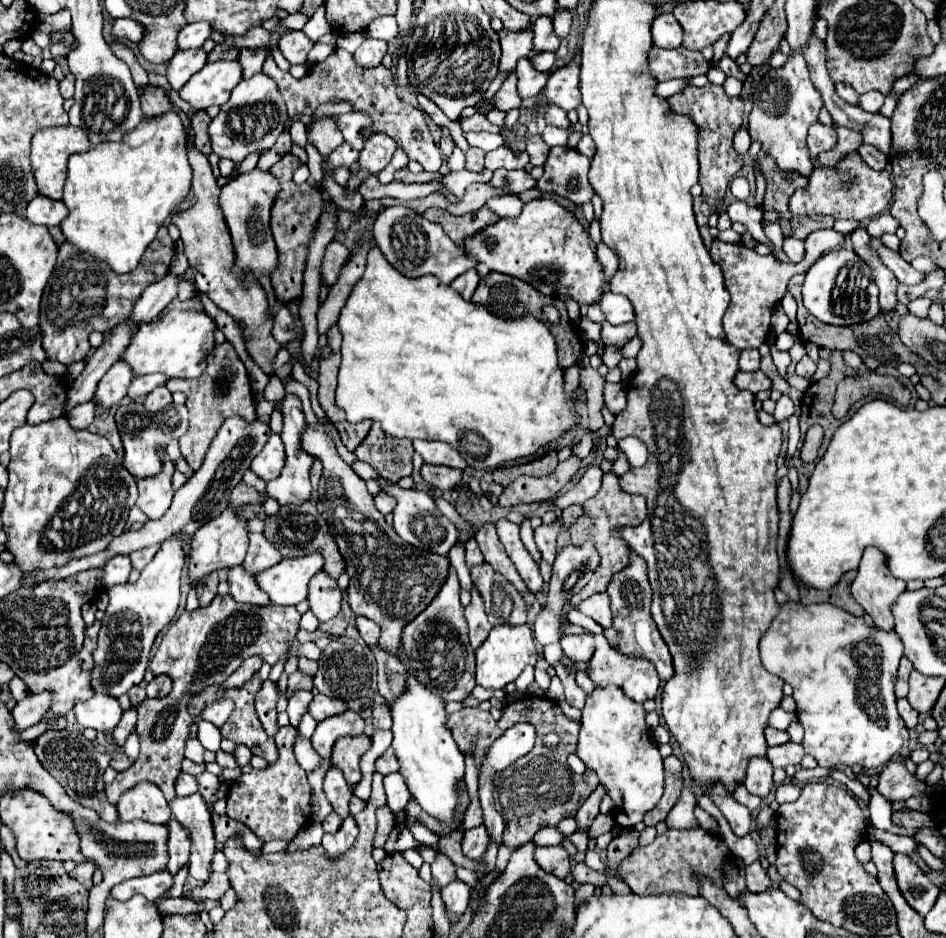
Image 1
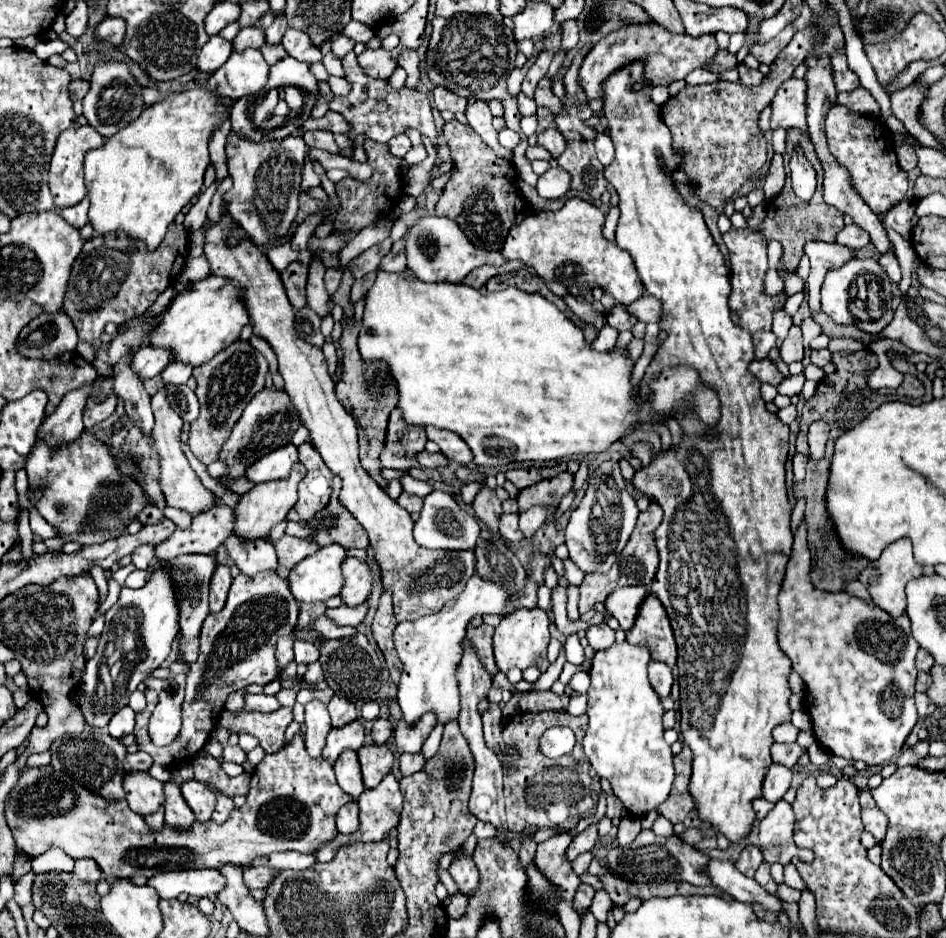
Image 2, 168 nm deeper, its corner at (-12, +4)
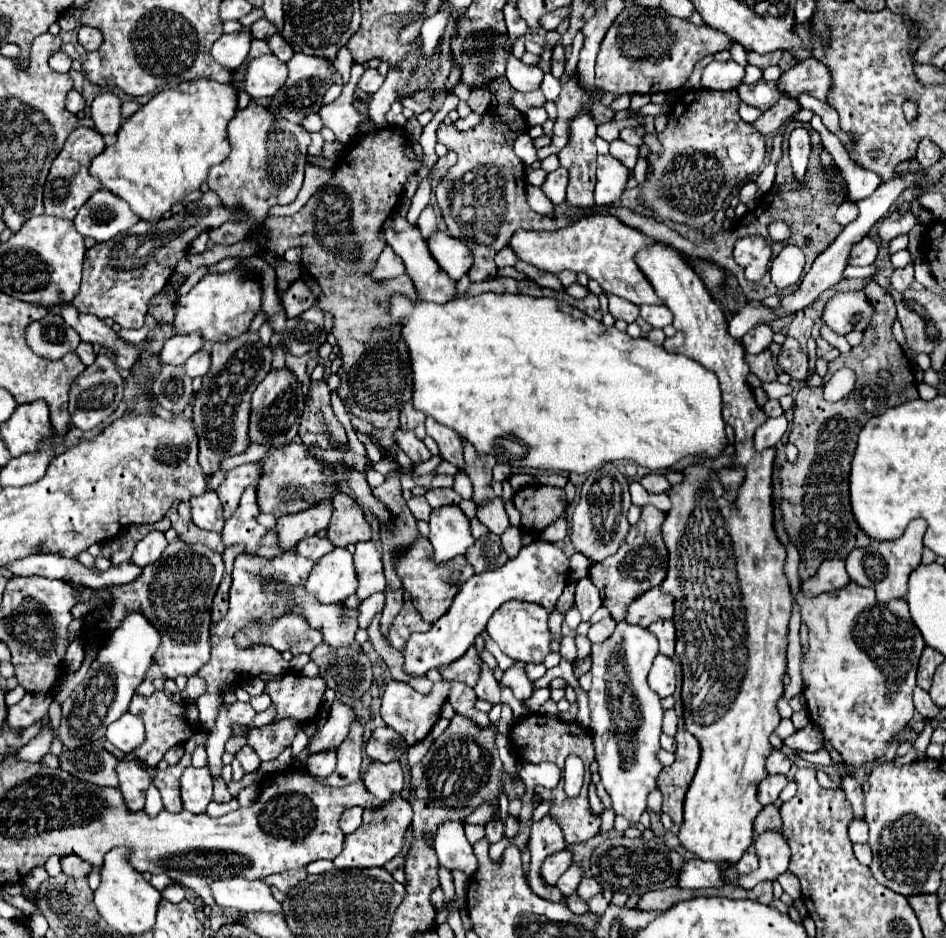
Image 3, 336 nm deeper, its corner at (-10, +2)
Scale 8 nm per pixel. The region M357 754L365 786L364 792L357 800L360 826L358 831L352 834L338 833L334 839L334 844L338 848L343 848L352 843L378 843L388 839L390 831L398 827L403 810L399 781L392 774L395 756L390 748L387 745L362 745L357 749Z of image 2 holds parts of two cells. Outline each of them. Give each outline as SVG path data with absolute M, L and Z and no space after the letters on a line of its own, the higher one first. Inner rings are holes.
M362 745L357 754L365 789L378 787L392 773L395 756L387 745Z
M394 774L385 776L378 787L365 789L359 796L360 826L352 834L338 833L334 844L343 848L352 843L378 843L389 838L390 831L397 828L402 812L402 792Z

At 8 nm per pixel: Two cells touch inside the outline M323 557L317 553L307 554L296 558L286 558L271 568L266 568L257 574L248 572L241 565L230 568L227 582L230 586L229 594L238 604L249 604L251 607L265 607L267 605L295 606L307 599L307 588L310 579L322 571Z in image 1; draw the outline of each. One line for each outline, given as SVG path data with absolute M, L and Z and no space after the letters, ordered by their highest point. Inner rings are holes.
M317 553L286 558L255 575L255 583L269 597L271 605L295 606L307 599L310 579L322 571L323 557Z
M241 565L230 568L227 582L230 586L229 594L238 604L249 604L251 607L265 607L271 605L269 597L255 583L255 573L248 572Z

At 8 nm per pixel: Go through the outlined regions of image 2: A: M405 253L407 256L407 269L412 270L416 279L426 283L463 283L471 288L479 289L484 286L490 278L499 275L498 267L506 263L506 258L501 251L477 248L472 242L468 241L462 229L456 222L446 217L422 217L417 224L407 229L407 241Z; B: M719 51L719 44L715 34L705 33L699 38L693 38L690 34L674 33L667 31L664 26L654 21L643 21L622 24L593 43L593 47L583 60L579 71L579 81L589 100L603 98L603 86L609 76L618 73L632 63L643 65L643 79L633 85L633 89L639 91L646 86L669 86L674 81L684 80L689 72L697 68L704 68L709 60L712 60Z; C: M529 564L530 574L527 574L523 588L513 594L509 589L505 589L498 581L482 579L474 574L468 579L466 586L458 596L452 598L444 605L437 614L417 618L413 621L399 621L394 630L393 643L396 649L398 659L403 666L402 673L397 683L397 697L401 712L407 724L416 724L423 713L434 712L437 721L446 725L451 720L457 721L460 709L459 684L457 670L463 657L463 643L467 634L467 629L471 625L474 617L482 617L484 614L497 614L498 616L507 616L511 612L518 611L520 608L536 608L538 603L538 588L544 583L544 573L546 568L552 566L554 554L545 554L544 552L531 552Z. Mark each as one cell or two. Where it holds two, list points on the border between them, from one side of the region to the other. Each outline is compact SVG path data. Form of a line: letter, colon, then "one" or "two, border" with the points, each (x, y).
A: two, border (497, 267), (490, 264), (480, 265), (473, 269), (462, 282)
B: one
C: one

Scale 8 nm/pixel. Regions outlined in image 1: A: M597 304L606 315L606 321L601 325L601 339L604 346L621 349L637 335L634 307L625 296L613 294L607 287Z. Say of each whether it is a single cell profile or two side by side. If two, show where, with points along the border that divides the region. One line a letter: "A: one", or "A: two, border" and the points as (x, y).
A: two, border (606, 321), (612, 324), (634, 321)

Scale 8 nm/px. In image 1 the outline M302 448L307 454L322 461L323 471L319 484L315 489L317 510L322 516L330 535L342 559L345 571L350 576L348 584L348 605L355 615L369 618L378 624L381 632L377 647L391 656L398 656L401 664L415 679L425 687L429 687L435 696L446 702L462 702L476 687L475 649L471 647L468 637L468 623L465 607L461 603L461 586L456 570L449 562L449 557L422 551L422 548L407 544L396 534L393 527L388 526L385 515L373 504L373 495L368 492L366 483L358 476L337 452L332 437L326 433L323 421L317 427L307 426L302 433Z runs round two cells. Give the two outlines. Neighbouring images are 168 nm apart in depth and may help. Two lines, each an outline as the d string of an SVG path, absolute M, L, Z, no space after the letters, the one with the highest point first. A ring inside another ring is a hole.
M323 421L317 427L307 426L302 433L302 448L307 454L322 461L323 471L315 489L317 510L322 516L350 576L348 605L355 615L369 618L381 632L377 647L391 656L398 656L404 626L430 604L446 581L449 557L422 551L407 544L388 526L385 515L373 504L373 495L366 483L337 452L332 437L326 433Z
M450 565L446 581L443 581L436 597L421 614L404 626L401 632L400 654L398 654L404 668L445 703L451 701L461 703L477 685L475 649L471 647L468 637L468 623L460 592L461 586L456 570Z

